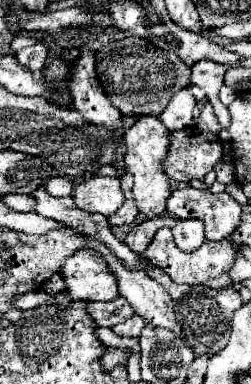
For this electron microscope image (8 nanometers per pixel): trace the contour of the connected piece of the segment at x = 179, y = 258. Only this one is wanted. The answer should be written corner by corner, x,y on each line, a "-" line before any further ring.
161,227
153,241
149,243
149,247
143,251
143,255
151,261
151,263
157,263
157,267
161,267
173,281
177,283
187,283
187,285
203,285
211,279
217,279
221,277
223,273
227,273
231,267
233,267
233,261
235,261
235,249
231,247
229,241
209,241
205,239
203,245
191,253
185,253
181,251
175,241
173,241
173,235
171,235
171,229
169,227

